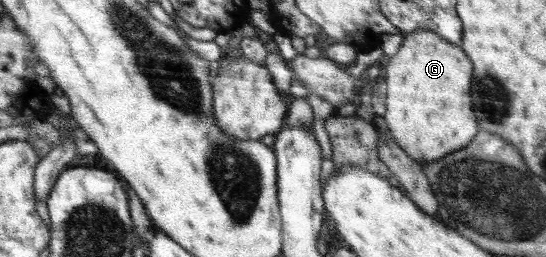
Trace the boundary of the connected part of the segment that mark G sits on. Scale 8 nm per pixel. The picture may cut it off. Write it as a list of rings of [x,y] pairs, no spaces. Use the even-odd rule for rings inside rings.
[[[430,29],[403,34],[396,54],[383,62],[387,81],[386,121],[398,146],[423,166],[464,149],[478,134],[478,122],[470,102],[472,62],[457,44]]]

